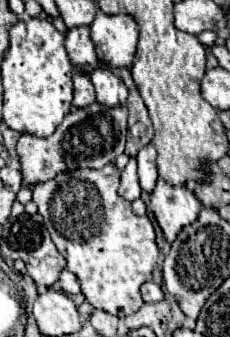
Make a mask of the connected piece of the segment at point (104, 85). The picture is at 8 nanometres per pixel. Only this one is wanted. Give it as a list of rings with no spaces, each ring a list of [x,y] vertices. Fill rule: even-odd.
[[[96,69],[90,73],[90,79],[94,83],[96,89],[96,101],[108,107],[116,107],[116,105],[124,105],[128,91],[124,87],[124,81],[120,77],[116,77],[114,73],[106,71],[106,69]]]

